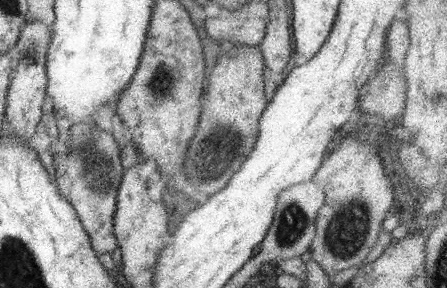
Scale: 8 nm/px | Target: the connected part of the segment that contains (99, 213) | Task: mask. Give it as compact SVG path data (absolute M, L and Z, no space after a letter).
M100 129L91 134L91 141L83 147L67 147L52 154L55 185L59 194L74 208L81 226L88 234L91 248L99 256L112 253L117 247L113 234L113 215L117 189L124 170L120 164L120 152L112 135Z

